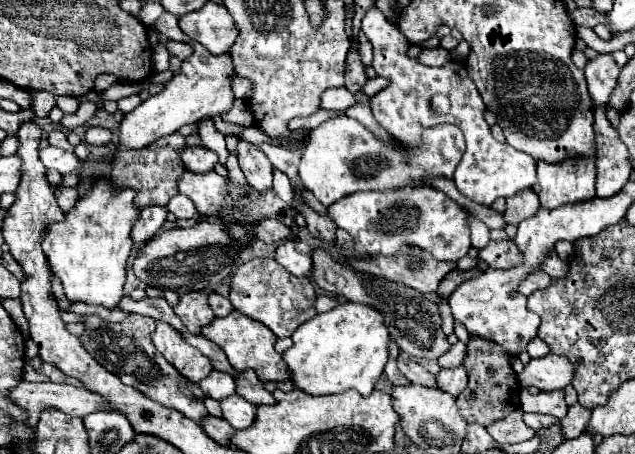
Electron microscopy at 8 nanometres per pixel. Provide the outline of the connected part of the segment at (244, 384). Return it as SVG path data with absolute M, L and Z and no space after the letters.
M244 371L238 379L236 379L236 393L240 397L244 397L246 401L250 401L252 405L274 405L274 397L270 391L264 389L264 383L258 379L256 371Z

